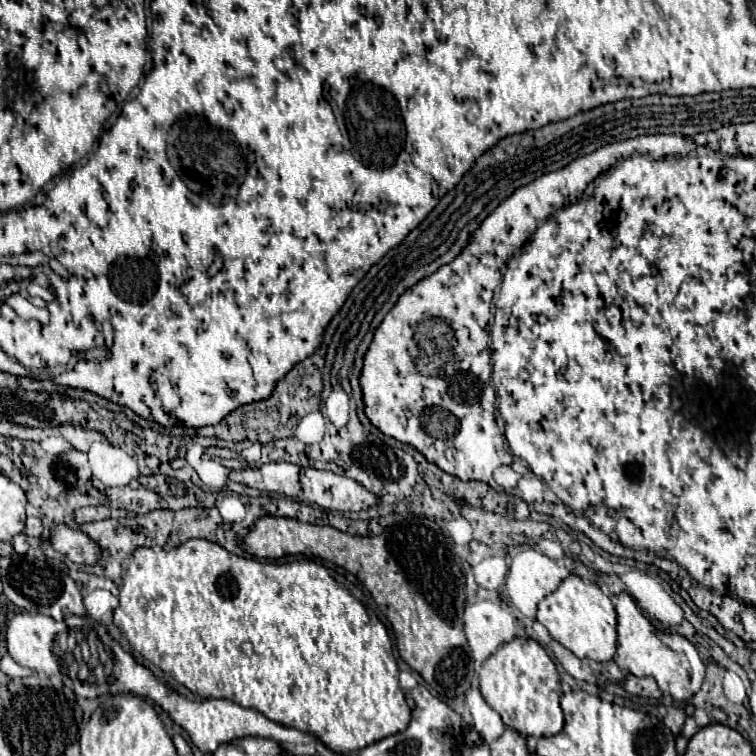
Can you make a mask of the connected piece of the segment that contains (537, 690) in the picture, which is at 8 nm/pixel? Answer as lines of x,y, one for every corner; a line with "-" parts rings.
516,637
504,645
498,647
496,653
492,653
480,667
480,693
486,699
486,703
502,717
506,727
512,727
514,731
526,735
526,737
550,737
562,731
564,717
560,709
560,677
556,671
554,661
548,657
544,647
540,647
534,639
528,637

